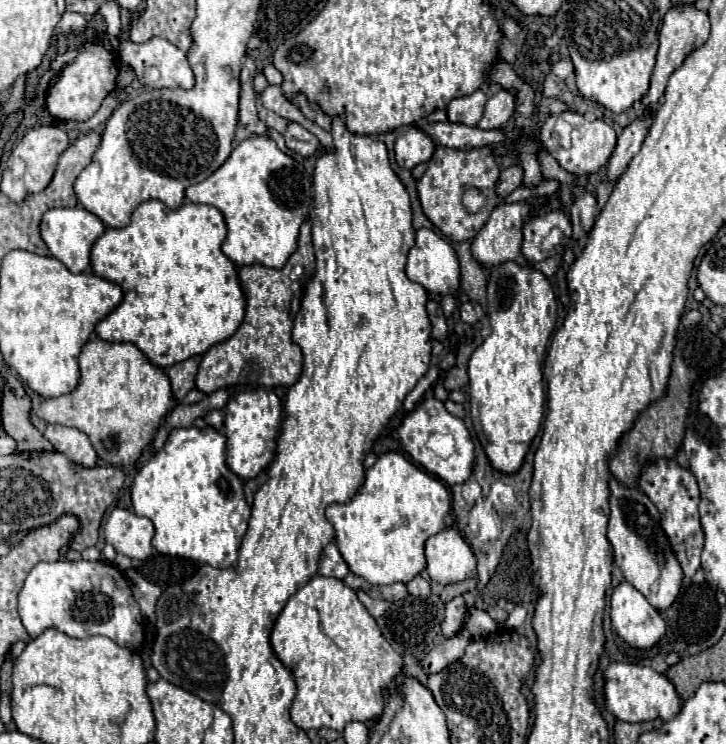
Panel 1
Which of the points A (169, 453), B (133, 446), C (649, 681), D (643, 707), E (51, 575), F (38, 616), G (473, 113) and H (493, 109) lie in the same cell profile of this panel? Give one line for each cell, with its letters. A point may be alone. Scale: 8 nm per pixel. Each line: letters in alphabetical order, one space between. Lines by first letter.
A
B
C D
E F
G
H

